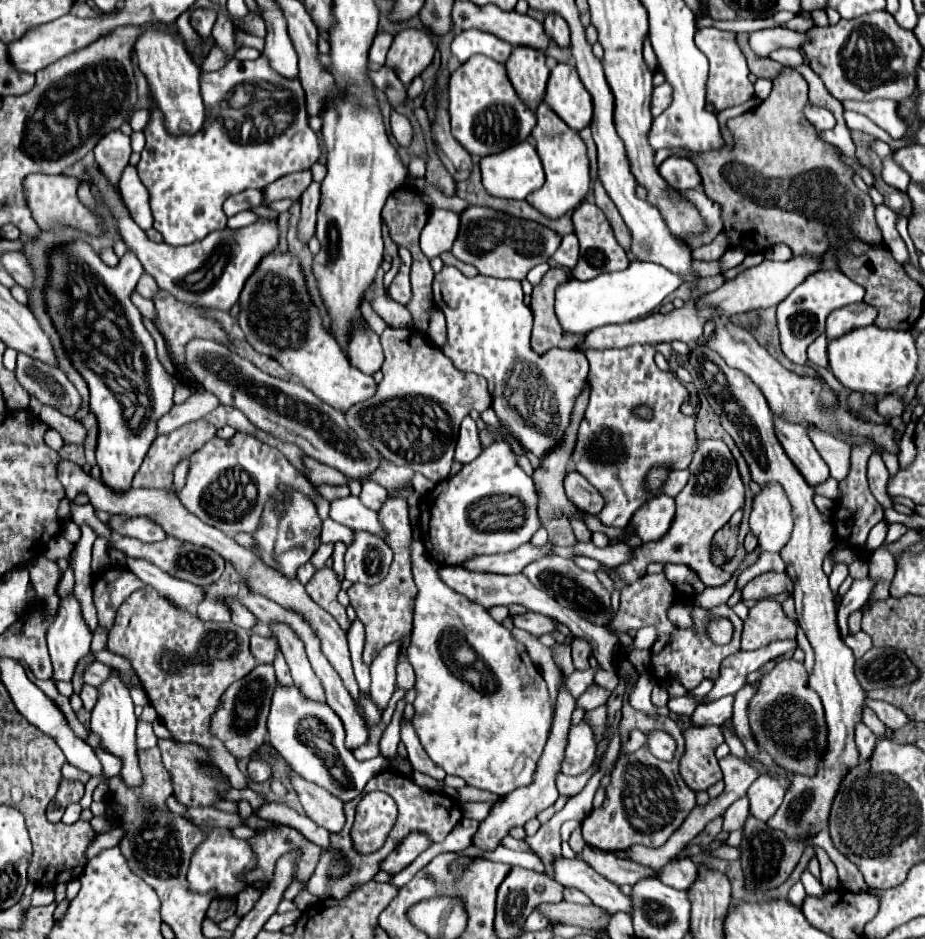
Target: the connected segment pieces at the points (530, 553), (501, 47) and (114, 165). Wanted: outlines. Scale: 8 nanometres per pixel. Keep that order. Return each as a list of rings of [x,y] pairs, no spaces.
[[[523,544],[519,550],[507,552],[507,554],[483,554],[465,560],[461,566],[471,572],[493,572],[493,574],[519,574],[529,562],[549,556],[551,544],[545,548],[535,548],[531,544]]]
[[[463,30],[453,38],[453,44],[451,44],[451,52],[459,58],[459,62],[467,62],[473,54],[489,56],[495,62],[505,62],[511,50],[513,48],[507,42],[481,30]]]
[[[121,130],[109,132],[107,136],[103,136],[103,140],[99,140],[99,144],[95,146],[95,160],[103,172],[103,176],[107,178],[107,182],[115,188],[119,188],[119,180],[121,174],[125,170],[125,166],[129,164],[129,156],[131,156],[131,144],[129,144],[129,136],[125,136]]]

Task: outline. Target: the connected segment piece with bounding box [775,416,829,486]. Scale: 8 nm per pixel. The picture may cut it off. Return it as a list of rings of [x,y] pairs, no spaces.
[[[775,416],[775,426],[777,426],[777,436],[779,436],[781,446],[785,448],[791,462],[799,468],[807,484],[819,486],[827,482],[829,468],[821,460],[813,442],[809,440],[807,430],[799,424],[787,424],[785,420],[779,420],[779,416]]]

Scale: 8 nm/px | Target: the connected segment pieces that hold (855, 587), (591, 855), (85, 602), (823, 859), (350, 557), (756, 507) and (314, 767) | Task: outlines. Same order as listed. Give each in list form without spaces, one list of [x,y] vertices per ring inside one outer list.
[[[869,576],[863,578],[863,580],[853,580],[847,594],[841,598],[841,604],[839,604],[839,610],[837,610],[837,620],[839,620],[839,630],[841,630],[843,638],[847,636],[847,618],[849,618],[849,614],[855,612],[855,610],[861,610],[869,602],[875,584],[877,582]]]
[[[585,846],[581,856],[587,864],[591,864],[595,868],[595,872],[599,872],[601,876],[607,876],[607,880],[617,882],[617,884],[633,886],[635,882],[639,882],[643,878],[657,878],[657,870],[653,870],[653,868],[647,868],[639,862],[619,860],[615,854],[601,852],[591,846]]]
[[[83,524],[81,540],[75,544],[75,550],[69,558],[69,564],[75,572],[75,598],[81,604],[81,614],[91,634],[95,634],[97,630],[97,616],[95,616],[95,606],[91,598],[91,548],[95,538],[97,538],[95,530],[89,524]]]
[[[813,846],[813,848],[815,848],[815,854],[817,854],[817,860],[819,860],[819,864],[821,864],[821,884],[823,884],[823,890],[825,890],[825,892],[837,890],[837,888],[839,888],[839,878],[837,878],[837,868],[835,868],[835,864],[831,862],[831,858],[827,856],[825,850],[821,850],[821,848],[817,848],[817,846]]]
[[[355,532],[355,542],[345,554],[345,580],[375,586],[387,576],[391,560],[393,552],[387,544],[367,532]]]
[[[777,484],[761,488],[761,492],[755,496],[749,524],[761,550],[781,552],[785,548],[793,528],[791,506]]]
[[[277,686],[271,714],[267,720],[269,728],[269,742],[275,744],[275,750],[293,766],[293,770],[329,794],[337,796],[341,802],[351,802],[353,798],[361,796],[365,784],[387,770],[387,760],[383,762],[359,762],[347,748],[345,748],[345,730],[343,722],[327,704],[315,704],[303,700],[295,686],[283,688]]]

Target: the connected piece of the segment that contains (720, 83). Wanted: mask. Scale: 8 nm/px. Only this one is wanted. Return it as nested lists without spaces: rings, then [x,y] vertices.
[[[701,28],[695,34],[695,46],[707,56],[709,60],[709,80],[707,80],[707,102],[711,102],[715,106],[717,112],[743,104],[749,98],[753,98],[753,84],[747,78],[749,76],[749,68],[745,62],[745,56],[741,52],[741,48],[735,42],[735,34],[733,32],[723,32],[717,28]]]

